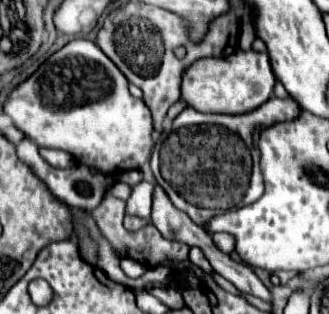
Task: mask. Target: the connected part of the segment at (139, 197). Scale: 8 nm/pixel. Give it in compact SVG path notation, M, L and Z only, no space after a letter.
M139 182L131 188L131 196L125 202L125 212L139 218L151 218L151 194L153 184L151 182Z

